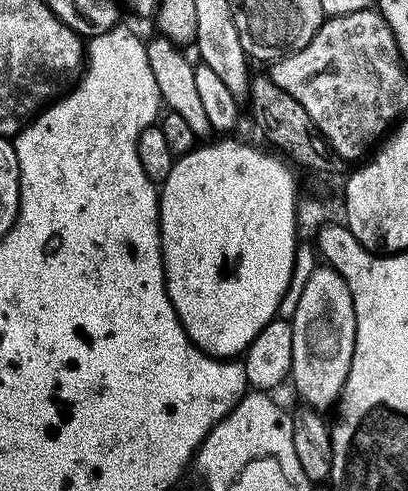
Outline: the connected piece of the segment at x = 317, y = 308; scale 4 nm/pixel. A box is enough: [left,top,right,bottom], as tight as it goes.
[291,267,358,410]

